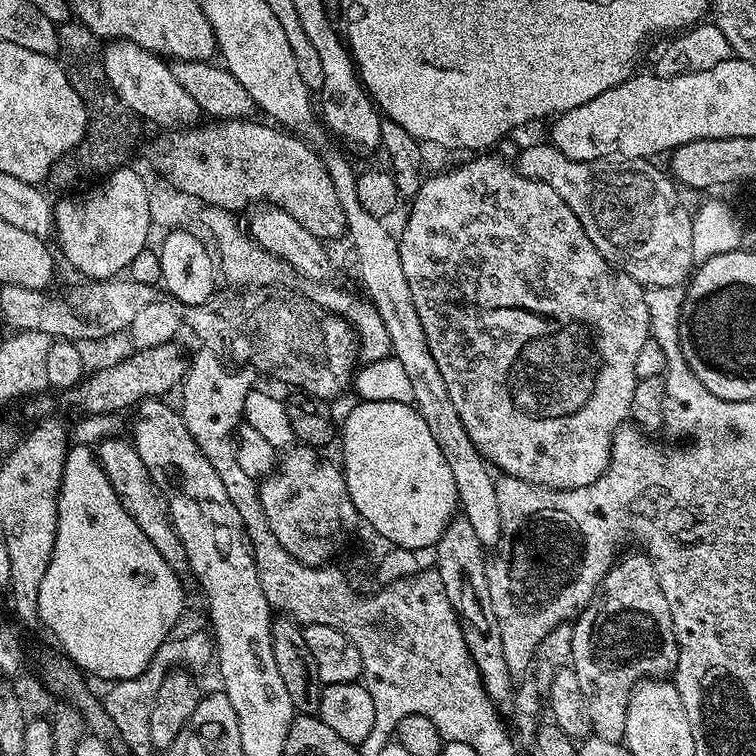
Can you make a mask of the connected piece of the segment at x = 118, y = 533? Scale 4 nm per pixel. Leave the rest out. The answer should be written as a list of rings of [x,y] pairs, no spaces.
[[[73,443],[68,448],[65,454],[65,466],[62,470],[60,492],[57,494],[56,500],[56,541],[53,546],[53,556],[50,558],[49,566],[46,567],[41,589],[38,590],[40,623],[45,629],[48,627],[52,631],[53,638],[60,643],[59,651],[81,673],[87,674],[89,677],[91,677],[90,675],[97,676],[100,680],[108,680],[107,682],[138,678],[138,674],[142,674],[142,670],[146,670],[146,666],[150,666],[154,654],[158,654],[160,647],[173,635],[172,627],[179,622],[180,615],[184,612],[184,588],[180,585],[181,577],[168,565],[166,558],[162,558],[162,554],[158,554],[158,550],[154,550],[154,542],[150,542],[150,538],[146,538],[146,534],[142,534],[142,530],[138,530],[138,522],[134,522],[134,518],[130,518],[130,514],[122,506],[118,494],[114,494],[102,466],[96,461],[95,451],[89,445]]]

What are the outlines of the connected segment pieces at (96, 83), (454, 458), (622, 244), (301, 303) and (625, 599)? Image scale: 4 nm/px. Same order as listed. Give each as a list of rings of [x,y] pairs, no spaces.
[[[69,22],[59,25],[56,29],[58,34],[58,46],[60,51],[58,59],[64,68],[66,78],[74,90],[82,98],[82,102],[88,108],[89,121],[96,122],[100,112],[108,120],[112,120],[112,140],[92,140],[85,138],[81,144],[74,146],[50,170],[46,184],[50,186],[56,194],[75,194],[89,186],[95,185],[103,180],[105,176],[118,171],[129,163],[132,151],[136,148],[136,143],[140,140],[141,121],[133,116],[125,108],[123,102],[114,94],[114,90],[109,86],[104,69],[104,58],[102,55],[102,44],[98,37],[90,29],[79,22]]]
[[[323,149],[322,159],[324,165],[328,167],[330,182],[334,182],[334,190],[338,194],[338,203],[342,205],[342,214],[344,215],[344,227],[346,229],[346,240],[352,243],[352,248],[356,251],[356,272],[360,275],[360,284],[363,295],[378,310],[378,318],[386,326],[386,334],[390,334],[390,346],[392,355],[402,362],[402,367],[406,369],[406,375],[410,378],[410,383],[414,389],[414,398],[412,404],[416,412],[422,414],[426,426],[430,426],[430,434],[434,434],[434,442],[438,442],[438,450],[442,450],[442,458],[450,466],[450,474],[454,474],[454,486],[456,487],[456,498],[458,501],[459,511],[474,526],[474,534],[478,536],[478,542],[485,549],[495,549],[498,538],[500,537],[500,519],[498,518],[498,494],[496,493],[496,480],[494,479],[493,469],[487,460],[480,455],[480,451],[470,442],[466,430],[462,426],[462,420],[458,416],[458,411],[454,410],[454,405],[446,392],[446,385],[442,382],[442,376],[438,372],[438,366],[430,354],[430,348],[426,344],[426,338],[422,332],[422,326],[418,320],[418,314],[414,308],[414,302],[411,301],[410,288],[407,285],[406,276],[403,274],[402,262],[399,258],[398,240],[395,235],[388,233],[388,228],[383,219],[374,214],[366,214],[362,207],[362,202],[358,202],[358,182],[356,181],[357,169],[352,169],[347,158],[334,149]]]
[[[550,142],[532,144],[520,152],[520,157],[514,160],[516,171],[526,178],[546,182],[574,210],[574,218],[582,222],[582,230],[594,242],[598,254],[612,263],[612,267],[621,273],[630,274],[640,284],[649,288],[674,287],[683,285],[694,271],[692,258],[692,218],[686,205],[680,201],[681,189],[674,183],[673,177],[667,171],[655,168],[655,163],[647,159],[621,160],[609,158],[606,160],[571,160],[566,158]]]
[[[254,288],[240,290],[235,294],[237,296],[228,296],[225,300],[190,304],[183,309],[183,323],[187,327],[189,324],[196,331],[201,345],[215,345],[217,336],[221,346],[228,351],[229,361],[237,360],[232,362],[247,366],[257,373],[265,372],[266,375],[289,384],[289,389],[306,392],[325,402],[343,393],[353,383],[354,369],[358,364],[358,336],[344,317],[326,314],[323,308],[291,288]]]
[[[643,551],[636,552],[633,556],[621,555],[611,570],[604,575],[599,591],[599,595],[584,605],[583,612],[575,617],[572,624],[570,667],[578,678],[578,686],[582,686],[582,694],[586,694],[588,727],[591,735],[606,738],[606,742],[619,744],[624,739],[629,693],[641,681],[668,678],[675,673],[678,642],[666,594],[662,594],[662,586],[658,582],[658,574],[652,565],[652,559]]]

